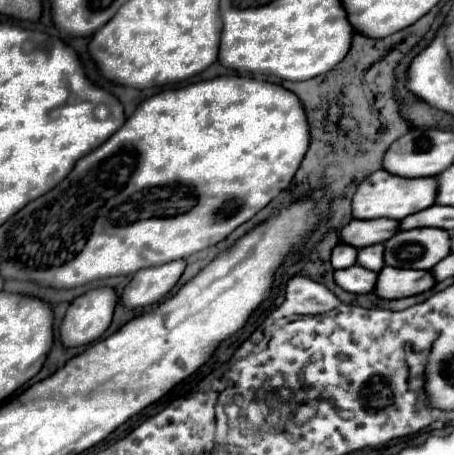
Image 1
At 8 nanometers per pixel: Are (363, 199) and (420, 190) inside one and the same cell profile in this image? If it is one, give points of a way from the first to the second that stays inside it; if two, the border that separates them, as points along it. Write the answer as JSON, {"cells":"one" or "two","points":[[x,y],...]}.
{"cells":"one","points":[[409,198]]}

